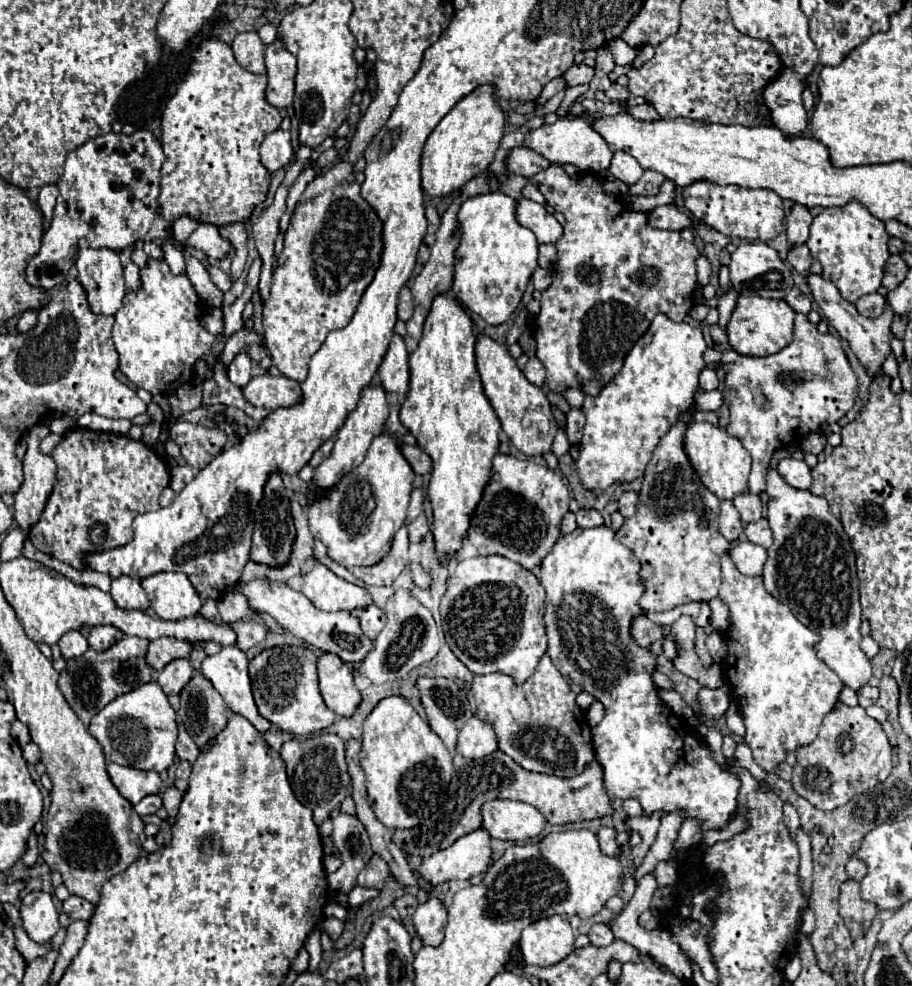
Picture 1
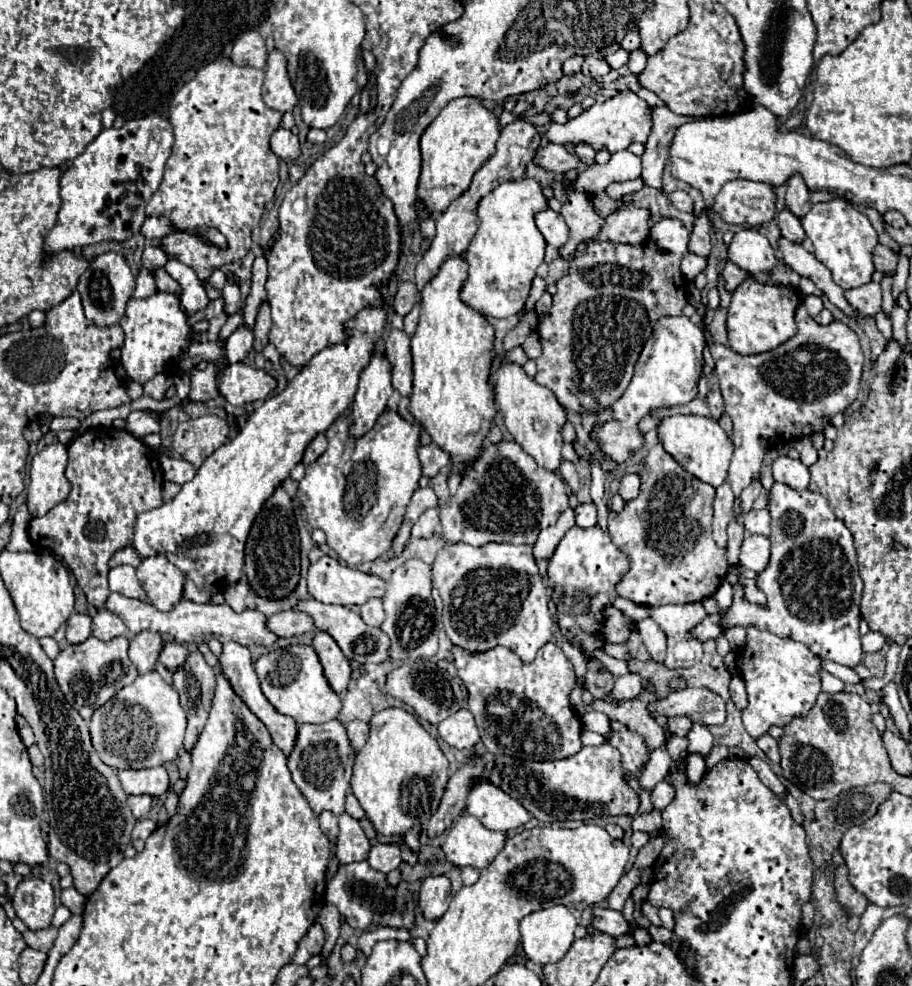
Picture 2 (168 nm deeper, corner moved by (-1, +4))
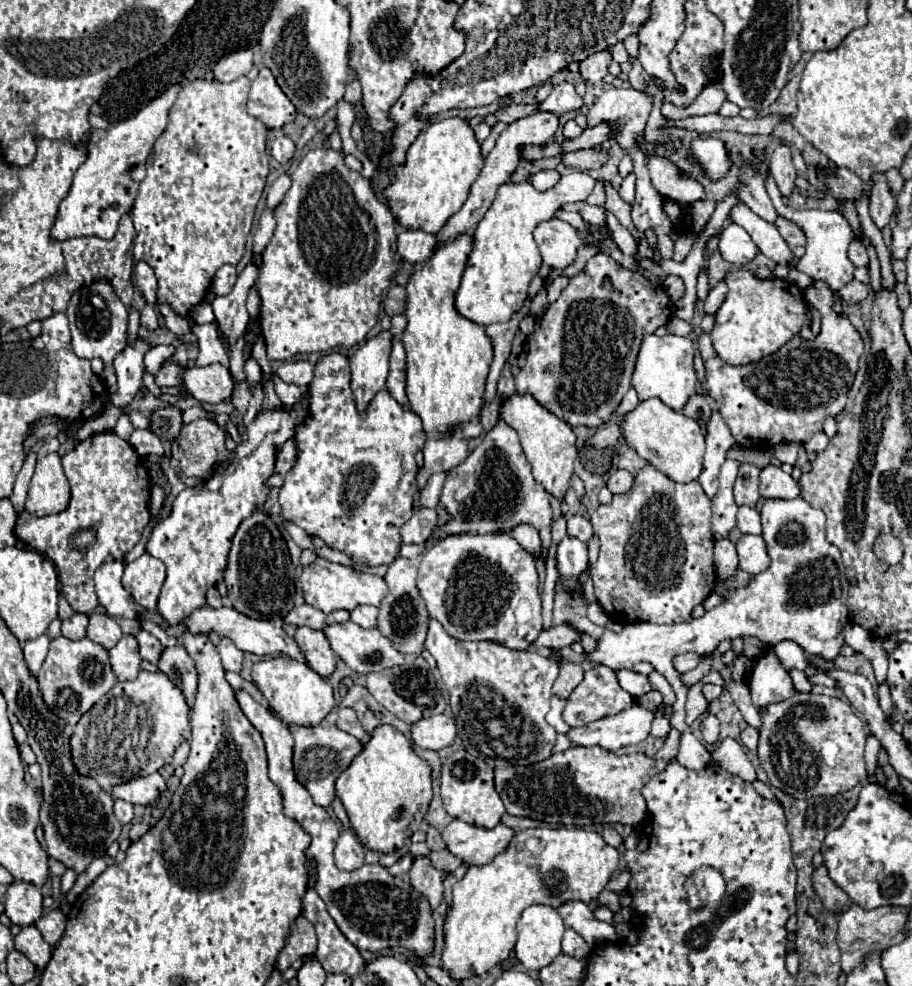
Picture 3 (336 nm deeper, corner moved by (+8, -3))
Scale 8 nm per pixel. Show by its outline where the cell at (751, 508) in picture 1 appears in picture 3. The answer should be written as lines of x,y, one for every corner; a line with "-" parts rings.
744,463
740,467
736,485
734,485
734,499
736,505
748,505
748,507
756,507
760,493
758,493
758,473
760,469
756,465
748,465

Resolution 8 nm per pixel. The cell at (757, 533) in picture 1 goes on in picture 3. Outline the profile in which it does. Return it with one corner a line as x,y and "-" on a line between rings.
742,505
738,509
738,529
740,533
750,533
750,535
762,535
760,527
760,513
752,507

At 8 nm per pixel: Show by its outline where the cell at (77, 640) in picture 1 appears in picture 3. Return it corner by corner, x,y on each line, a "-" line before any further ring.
74,613
70,619
62,621
62,635
72,639
72,641
84,639
86,637
86,625
88,625
88,615

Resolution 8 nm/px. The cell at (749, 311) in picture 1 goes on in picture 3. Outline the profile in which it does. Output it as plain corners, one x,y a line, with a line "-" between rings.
742,269
728,273
724,281
728,283
728,295
714,315
716,323
714,323
710,337
712,337
712,343
714,343
718,357
722,357
730,365
748,365
748,363
760,361
766,355
772,355
786,341
790,341
802,329
802,325
810,323
810,311
808,311
806,299
802,295
802,291
790,281
756,279
752,271
742,271

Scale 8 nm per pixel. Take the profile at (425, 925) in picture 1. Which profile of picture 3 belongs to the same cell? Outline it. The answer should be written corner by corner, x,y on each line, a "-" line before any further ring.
416,857
410,869
410,885
422,893
422,897
430,903
432,909
438,909
444,897
442,873
436,871
426,857

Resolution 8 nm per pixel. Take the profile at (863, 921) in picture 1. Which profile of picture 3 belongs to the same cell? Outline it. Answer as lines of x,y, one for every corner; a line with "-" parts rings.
822,865
814,871
812,875
812,881
814,881
814,889
816,893
820,895
824,907
830,911
830,913
836,913
840,915
842,911
846,911
846,907
850,907
850,899
848,895
830,879
828,875
828,869

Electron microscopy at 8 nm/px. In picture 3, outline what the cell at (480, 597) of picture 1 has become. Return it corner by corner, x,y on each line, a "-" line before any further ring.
452,535
426,551
418,567
418,589
426,601
430,617
438,619
444,631
460,641
492,641
512,651
526,651
538,631
542,631
542,605
538,593
536,559
526,553
516,539
500,535

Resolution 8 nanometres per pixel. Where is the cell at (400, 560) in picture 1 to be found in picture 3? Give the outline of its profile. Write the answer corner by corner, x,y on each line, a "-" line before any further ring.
434,473
434,475
428,479
426,487
420,491
420,505
418,505
416,509
422,509
422,507
436,509
436,507
438,507
438,499
440,499
440,493
442,493
444,479
446,479
444,473

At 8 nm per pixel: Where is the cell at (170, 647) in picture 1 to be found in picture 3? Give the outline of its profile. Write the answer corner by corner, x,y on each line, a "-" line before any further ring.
134,635
122,637
116,647
110,649
110,663
118,681
136,679
140,671
140,661
142,657
138,655
138,641
134,639

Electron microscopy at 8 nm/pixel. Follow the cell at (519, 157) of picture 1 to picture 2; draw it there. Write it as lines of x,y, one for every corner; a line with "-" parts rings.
547,144
545,148
539,148
535,152
533,160
535,160
535,164
539,164
551,172
569,172
569,170
579,170
585,166
585,162
575,152
571,154
561,144

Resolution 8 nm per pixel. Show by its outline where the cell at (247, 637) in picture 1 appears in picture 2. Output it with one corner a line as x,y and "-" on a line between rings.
289,610
289,612
277,612
269,616
269,628
279,636
279,638
291,638
297,634
313,632
315,630
315,620
307,612
299,610

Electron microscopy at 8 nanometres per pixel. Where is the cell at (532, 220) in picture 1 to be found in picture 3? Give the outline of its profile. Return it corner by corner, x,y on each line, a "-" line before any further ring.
560,219
542,221
534,229
534,239
542,253
542,261
554,269
568,267
576,257
578,245
582,243
576,229

